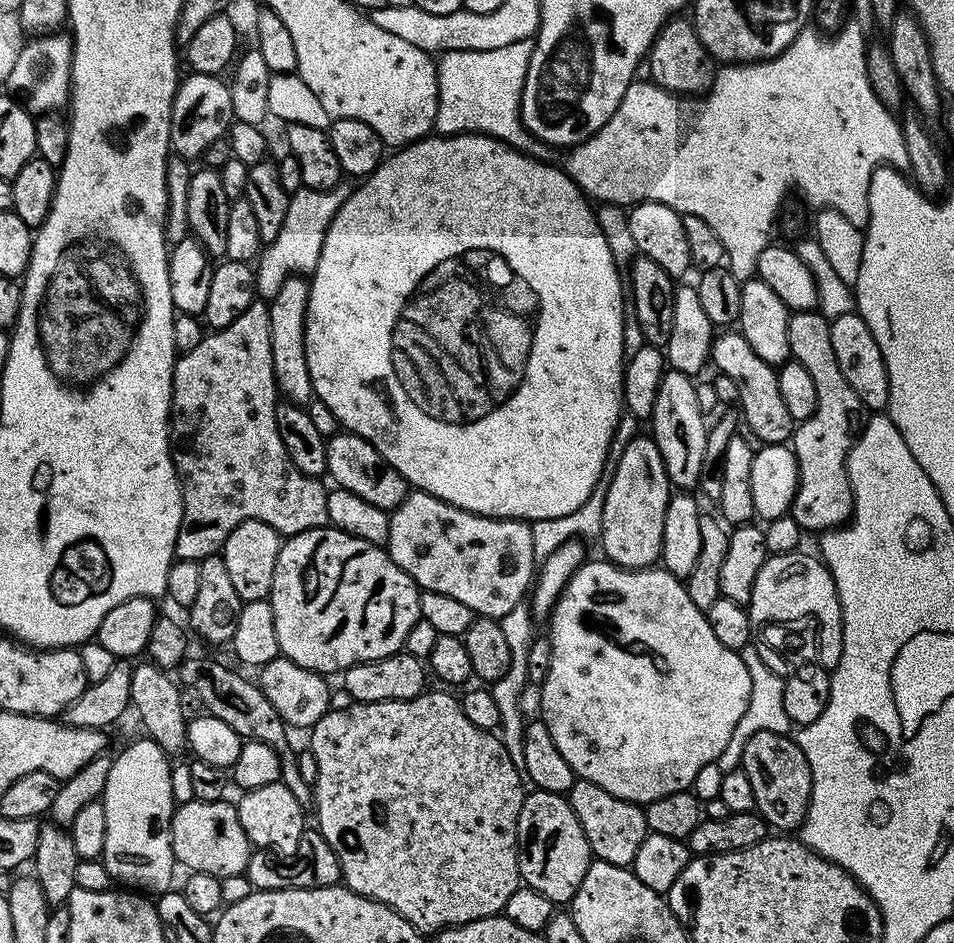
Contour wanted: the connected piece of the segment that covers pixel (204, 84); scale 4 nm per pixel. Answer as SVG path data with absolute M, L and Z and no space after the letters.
M201 72L185 75L176 89L171 110L170 146L177 157L188 162L203 157L212 142L223 138L234 122L231 87L220 76Z

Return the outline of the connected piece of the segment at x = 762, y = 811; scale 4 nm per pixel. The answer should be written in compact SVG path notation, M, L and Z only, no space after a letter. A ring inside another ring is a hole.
M759 732L754 734L754 738L750 738L750 742L746 742L742 767L746 778L750 778L750 787L754 789L755 811L759 812L761 818L773 829L781 828L784 831L781 833L784 834L791 833L788 832L791 828L792 831L799 829L810 806L812 775L810 774L810 762L806 762L806 754L802 754L802 750L796 745L795 739L782 732Z

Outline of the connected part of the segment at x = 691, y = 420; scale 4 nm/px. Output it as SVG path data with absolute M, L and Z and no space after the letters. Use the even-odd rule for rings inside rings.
M665 371L650 417L650 434L667 466L669 483L677 489L692 490L699 485L708 437L708 424L704 420L706 416L698 406L695 381L680 371Z

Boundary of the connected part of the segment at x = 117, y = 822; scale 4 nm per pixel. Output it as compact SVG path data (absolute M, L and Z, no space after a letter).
M141 738L141 740L134 741L133 744L126 745L120 753L115 753L114 762L110 766L110 774L106 778L106 786L104 787L104 795L102 797L102 803L106 810L106 842L104 843L104 854L102 857L105 869L109 872L113 881L118 882L118 880L121 880L121 882L124 883L121 885L127 886L132 890L139 890L144 894L152 894L148 892L159 894L169 891L169 889L173 887L172 871L177 871L178 868L176 855L172 849L172 814L174 811L174 801L172 799L173 765L171 763L168 764L168 760L170 760L169 753L164 752L152 740L147 738Z

